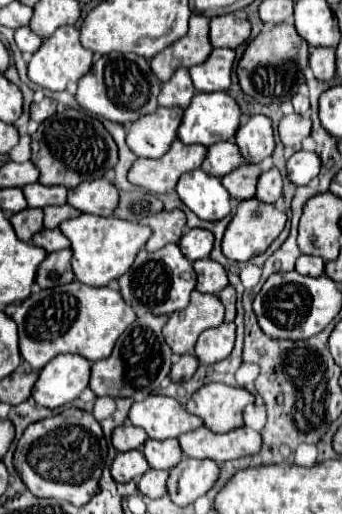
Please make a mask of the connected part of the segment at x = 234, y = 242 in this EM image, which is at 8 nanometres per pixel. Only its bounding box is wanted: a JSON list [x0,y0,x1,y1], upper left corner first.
[221,198,287,262]

